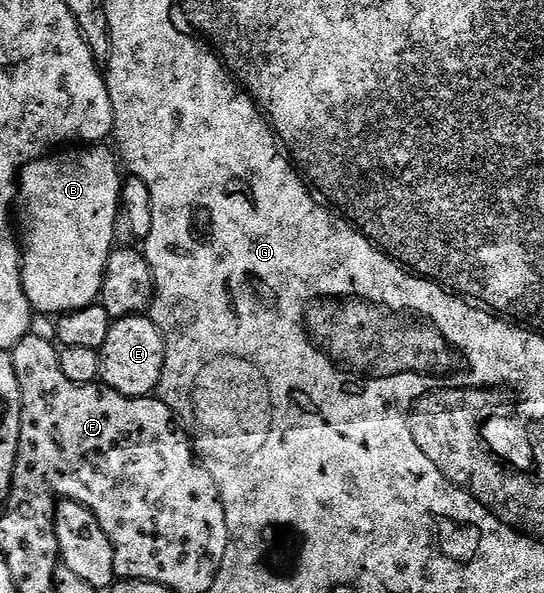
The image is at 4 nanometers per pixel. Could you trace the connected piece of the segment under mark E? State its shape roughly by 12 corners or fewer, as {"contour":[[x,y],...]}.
{"contour":[[148,314],[114,319],[100,382],[156,392],[165,338]]}

